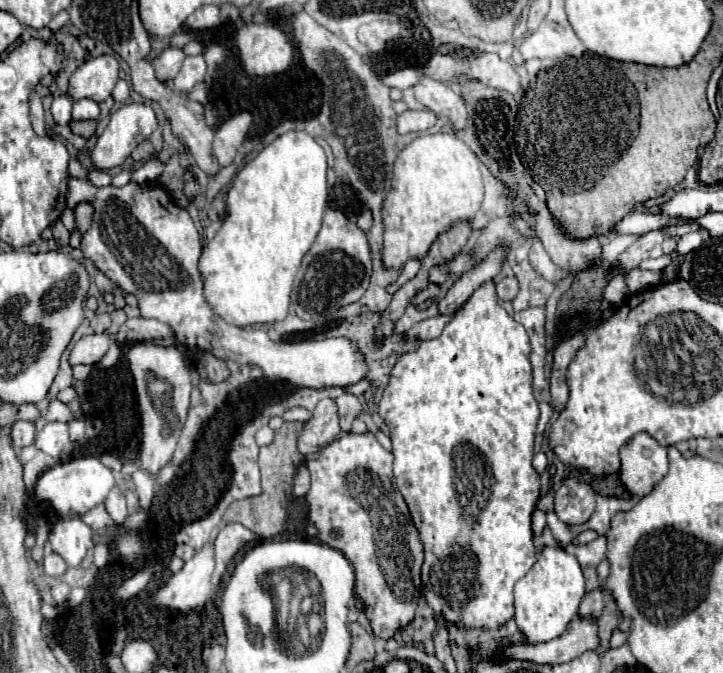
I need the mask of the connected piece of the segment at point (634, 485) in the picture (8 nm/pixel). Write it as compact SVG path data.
M640 432L620 450L620 480L630 494L646 496L668 474L668 448Z

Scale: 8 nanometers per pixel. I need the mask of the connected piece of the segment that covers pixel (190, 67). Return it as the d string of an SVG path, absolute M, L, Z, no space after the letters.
M186 56L180 72L172 80L174 82L174 88L180 90L182 94L186 94L186 92L192 90L192 86L196 82L202 82L204 80L204 74L206 74L204 56Z

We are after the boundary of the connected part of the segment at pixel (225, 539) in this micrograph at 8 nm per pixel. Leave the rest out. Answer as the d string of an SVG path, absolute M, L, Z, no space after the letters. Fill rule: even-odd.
M228 524L220 530L220 534L214 542L214 546L216 546L216 572L212 578L214 586L220 584L220 578L226 572L226 566L230 564L234 554L252 540L256 540L256 534L242 524Z

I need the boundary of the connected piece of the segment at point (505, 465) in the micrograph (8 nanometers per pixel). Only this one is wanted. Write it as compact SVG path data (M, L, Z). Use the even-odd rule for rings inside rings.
M486 282L454 314L454 318L446 324L442 336L434 340L422 340L414 352L406 352L398 358L398 362L392 368L390 382L382 394L380 406L378 406L378 414L384 418L390 430L396 486L408 504L410 516L414 516L414 526L424 546L422 598L426 600L428 608L434 610L436 616L442 616L446 622L460 624L464 628L496 630L504 626L508 620L512 620L514 618L512 588L534 566L538 558L538 550L534 546L534 532L532 532L532 512L540 496L540 476L532 466L532 458L534 458L534 430L536 430L540 412L538 412L538 402L532 392L532 366L530 366L528 354L530 354L530 342L528 342L528 334L524 326L518 324L498 304L494 282Z

